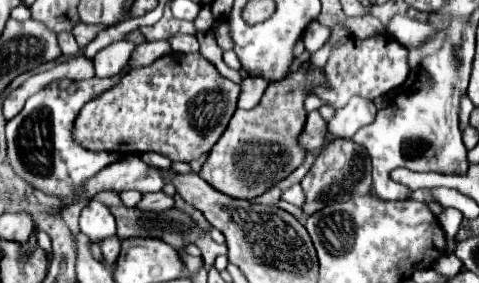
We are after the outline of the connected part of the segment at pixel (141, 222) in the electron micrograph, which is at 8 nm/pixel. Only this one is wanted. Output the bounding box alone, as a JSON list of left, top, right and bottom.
[96,191,224,249]

